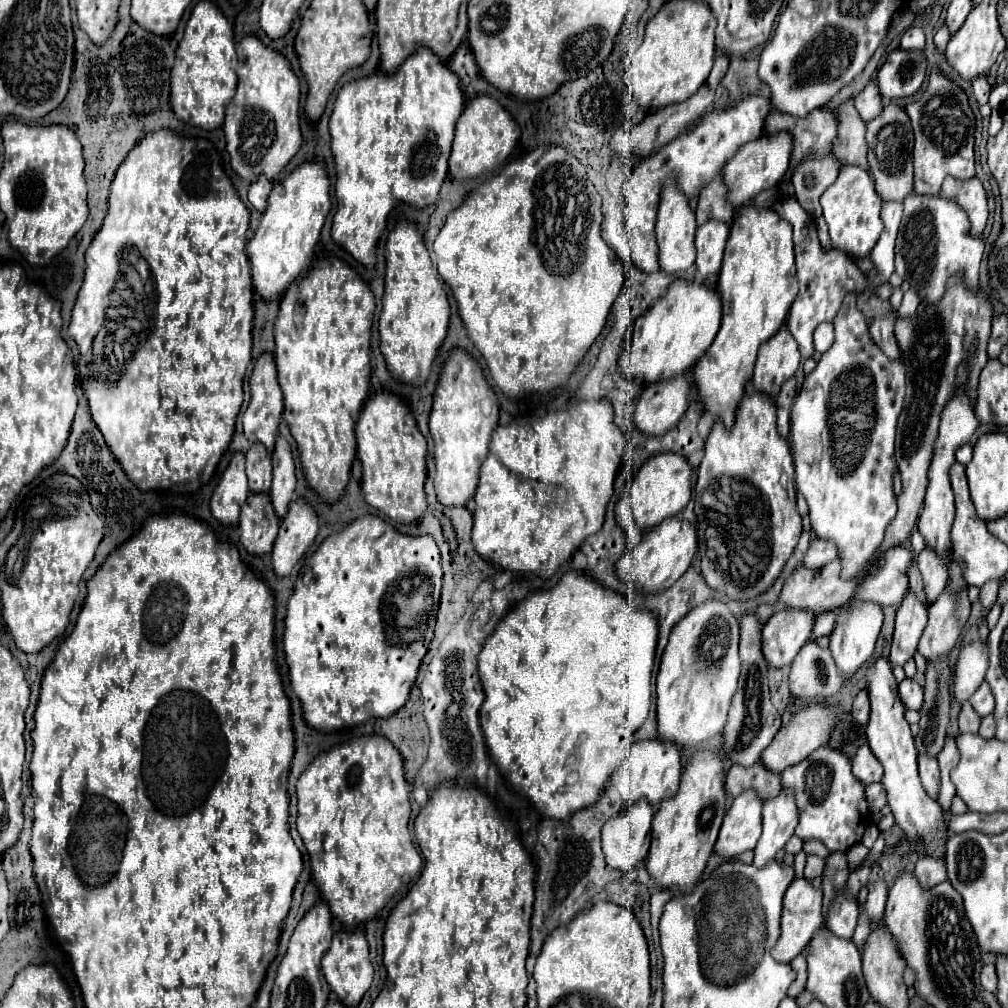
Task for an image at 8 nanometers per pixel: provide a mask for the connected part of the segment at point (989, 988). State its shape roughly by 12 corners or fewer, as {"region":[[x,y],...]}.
{"region":[[994,966],[982,968],[982,988],[996,994],[998,980]]}

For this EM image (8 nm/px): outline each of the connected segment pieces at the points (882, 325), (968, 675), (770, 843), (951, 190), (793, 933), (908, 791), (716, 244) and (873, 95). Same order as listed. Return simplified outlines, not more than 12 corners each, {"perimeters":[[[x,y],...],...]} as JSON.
{"perimeters":[[[896,312],[878,318],[870,326],[876,346],[890,358],[898,360],[894,340]],[[986,644],[960,648],[954,664],[956,700],[968,700],[986,674]],[[794,790],[766,798],[754,866],[786,846],[798,824]],[[946,176],[942,196],[958,202],[980,236],[988,222],[978,178]],[[796,878],[774,958],[790,962],[822,928],[822,890]],[[886,658],[866,670],[868,746],[888,806],[920,854],[944,856],[946,822],[926,796],[898,682]],[[710,220],[696,230],[700,278],[720,272],[728,224]],[[870,80],[860,94],[856,106],[866,124],[882,112],[882,98],[876,82]]]}

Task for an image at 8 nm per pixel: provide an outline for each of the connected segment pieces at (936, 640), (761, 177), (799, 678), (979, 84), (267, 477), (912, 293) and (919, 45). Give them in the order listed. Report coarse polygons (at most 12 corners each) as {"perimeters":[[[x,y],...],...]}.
{"perimeters":[[[950,586],[928,608],[918,652],[948,654],[970,616],[966,590]],[[788,132],[742,144],[724,164],[728,200],[742,208],[786,176]],[[808,642],[792,662],[794,698],[824,700],[846,684],[828,648]],[[986,76],[972,80],[978,104],[986,104],[990,96],[990,84]],[[258,442],[246,452],[252,492],[268,492],[272,454]],[[914,288],[904,294],[900,314],[912,316],[920,304]],[[912,26],[900,40],[900,50],[922,50],[924,30]]]}

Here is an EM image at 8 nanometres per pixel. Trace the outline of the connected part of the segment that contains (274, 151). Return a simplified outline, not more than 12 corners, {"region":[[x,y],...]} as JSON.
{"region":[[254,34],[222,126],[232,168],[270,180],[302,144],[300,80]]}

